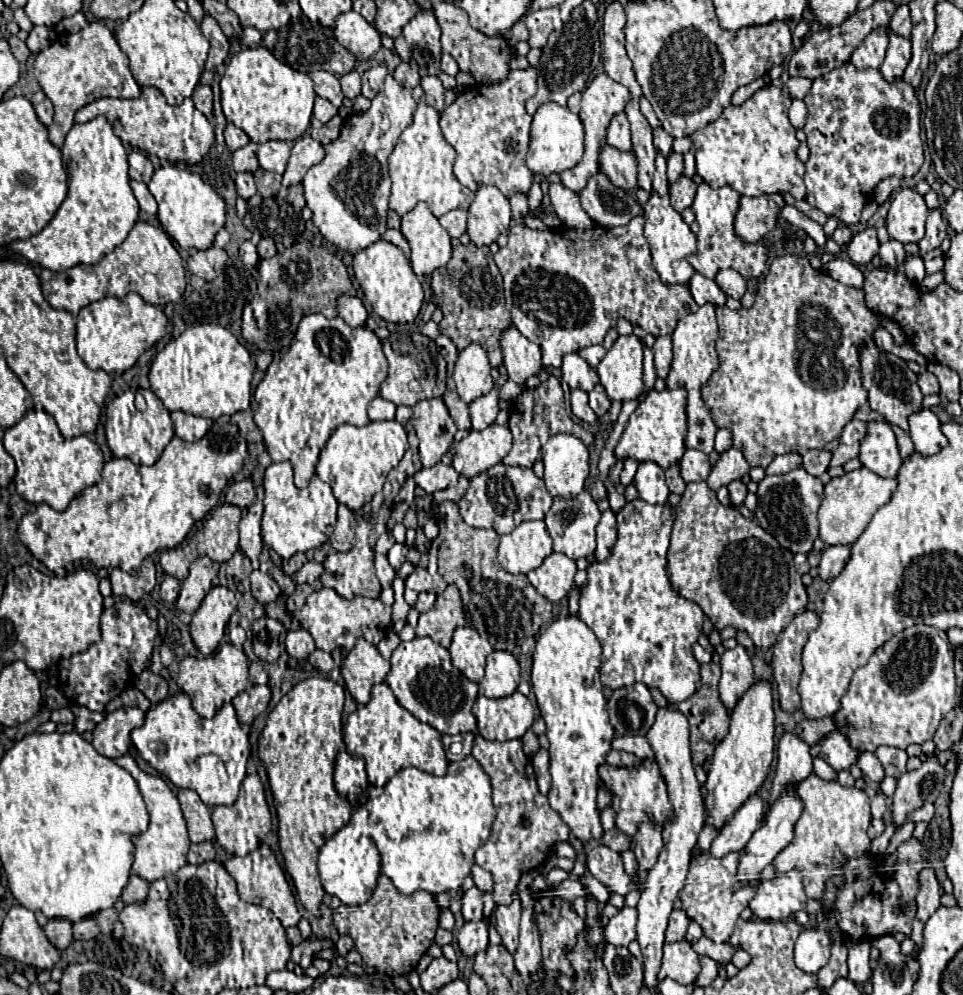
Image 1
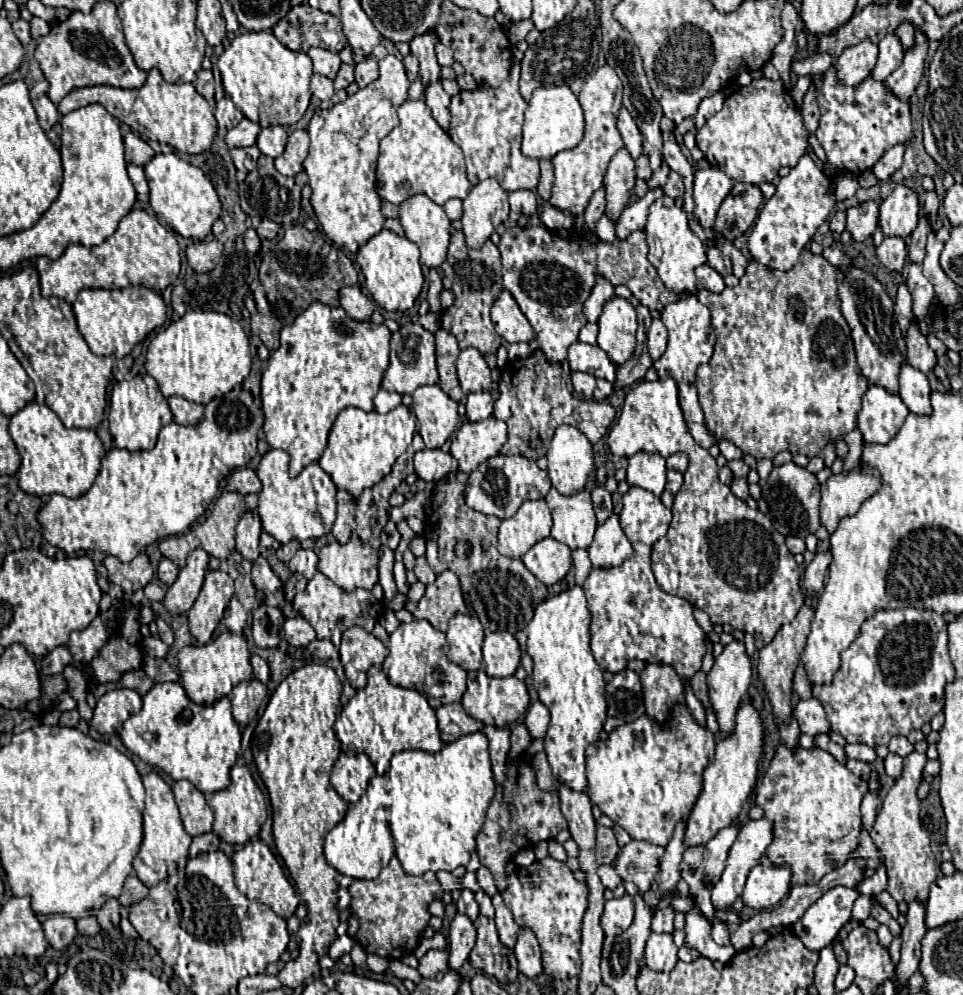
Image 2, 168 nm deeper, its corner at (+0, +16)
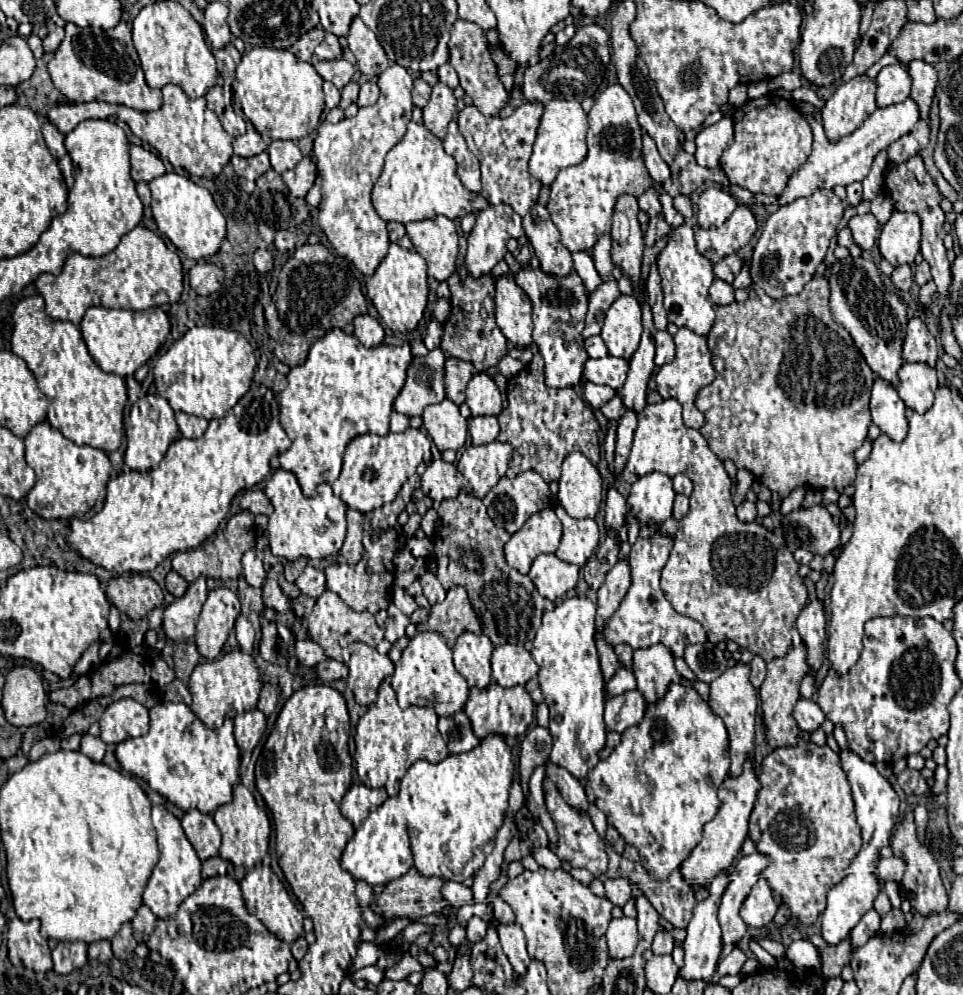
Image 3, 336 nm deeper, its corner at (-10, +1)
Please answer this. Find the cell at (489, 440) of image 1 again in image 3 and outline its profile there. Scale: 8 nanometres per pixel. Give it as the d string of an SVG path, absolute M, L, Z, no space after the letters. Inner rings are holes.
M499 441L463 449L457 461L457 471L467 479L467 493L483 499L505 475L511 451L509 443Z

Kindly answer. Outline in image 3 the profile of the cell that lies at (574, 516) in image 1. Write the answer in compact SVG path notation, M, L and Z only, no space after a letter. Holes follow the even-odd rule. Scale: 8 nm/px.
M559 505L555 507L555 513L563 523L561 545L555 551L555 555L561 561L583 567L587 563L587 559L593 555L593 551L597 549L597 543L599 543L597 523L593 519L573 519Z

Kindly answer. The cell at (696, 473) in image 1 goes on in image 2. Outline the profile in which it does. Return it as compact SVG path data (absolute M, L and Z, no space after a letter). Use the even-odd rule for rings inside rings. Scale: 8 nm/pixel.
M677 452L667 458L667 468L675 468L679 472L685 472L687 466L689 466L689 458L685 456L685 452Z

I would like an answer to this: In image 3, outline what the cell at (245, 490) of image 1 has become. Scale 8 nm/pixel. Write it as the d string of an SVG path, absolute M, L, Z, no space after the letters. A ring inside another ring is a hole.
M255 487L255 489L247 489L247 491L243 493L243 497L241 497L241 509L251 511L253 515L259 515L259 513L271 515L273 505L271 505L271 501L267 499L267 495L265 495L261 489Z

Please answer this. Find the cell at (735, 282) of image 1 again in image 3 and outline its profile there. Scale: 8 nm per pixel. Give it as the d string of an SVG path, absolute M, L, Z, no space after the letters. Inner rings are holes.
M719 261L719 263L713 265L713 273L715 273L717 279L723 279L723 281L727 281L727 283L733 283L733 279L735 279L733 263L729 265L729 263L725 263L725 261Z

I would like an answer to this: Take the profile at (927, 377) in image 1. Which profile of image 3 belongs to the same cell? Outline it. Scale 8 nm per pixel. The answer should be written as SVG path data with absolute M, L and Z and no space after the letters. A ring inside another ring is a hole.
M911 317L907 335L903 341L903 359L909 363L927 363L935 367L937 361L937 339L929 333L923 319Z

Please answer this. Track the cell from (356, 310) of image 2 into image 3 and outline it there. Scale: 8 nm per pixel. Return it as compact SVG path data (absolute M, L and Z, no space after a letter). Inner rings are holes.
M359 315L355 321L355 337L361 341L361 345L365 347L379 347L385 339L385 331L383 327L379 325L379 321L375 321L373 317L369 315Z

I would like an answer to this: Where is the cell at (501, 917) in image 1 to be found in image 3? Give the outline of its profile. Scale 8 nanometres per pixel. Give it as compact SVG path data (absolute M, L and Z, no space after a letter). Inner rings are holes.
M513 923L513 925L499 925L497 933L499 933L499 939L501 939L503 951L509 957L509 963L513 965L515 973L525 975L531 959L529 959L527 949L525 949L525 935L523 935L521 927L517 923Z

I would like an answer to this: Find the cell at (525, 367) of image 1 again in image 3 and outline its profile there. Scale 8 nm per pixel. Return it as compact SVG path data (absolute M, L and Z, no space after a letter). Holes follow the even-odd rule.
M501 275L495 281L495 319L513 345L523 349L533 343L531 299L511 275Z

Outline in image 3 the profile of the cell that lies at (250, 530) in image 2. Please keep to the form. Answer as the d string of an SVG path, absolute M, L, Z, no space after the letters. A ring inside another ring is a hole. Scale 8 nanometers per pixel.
M249 549L243 555L243 573L245 581L251 587L261 587L265 581L265 569L263 569L263 553L259 549Z

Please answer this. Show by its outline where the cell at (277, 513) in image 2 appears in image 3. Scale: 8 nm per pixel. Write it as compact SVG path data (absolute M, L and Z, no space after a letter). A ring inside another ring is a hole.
M277 469L265 485L265 495L275 507L267 525L267 537L273 555L285 557L287 561L295 561L299 557L323 559L333 553L339 553L346 537L347 507L339 497L333 495L329 484L321 483L315 497L305 497L301 493L297 477L291 471Z

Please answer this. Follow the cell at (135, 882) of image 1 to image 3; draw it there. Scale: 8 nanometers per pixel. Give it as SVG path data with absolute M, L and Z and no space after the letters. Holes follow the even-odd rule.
M141 905L141 907L137 909L135 919L133 919L131 923L133 923L133 929L135 929L135 933L133 933L135 939L137 939L139 943L145 943L145 941L149 939L149 935L153 933L155 925L157 925L157 917L151 913L149 907Z

